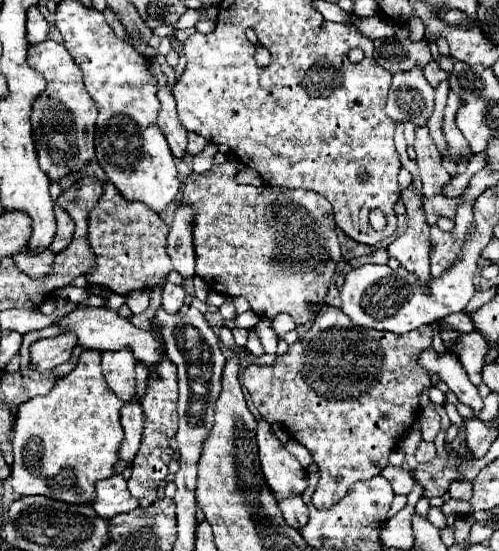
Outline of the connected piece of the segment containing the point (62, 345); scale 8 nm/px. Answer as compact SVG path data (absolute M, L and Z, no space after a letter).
M63 333L63 335L51 337L51 339L39 339L29 349L31 363L39 371L55 369L57 365L71 359L71 353L73 353L75 345L77 345L75 335L71 335L71 333Z

